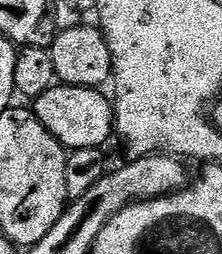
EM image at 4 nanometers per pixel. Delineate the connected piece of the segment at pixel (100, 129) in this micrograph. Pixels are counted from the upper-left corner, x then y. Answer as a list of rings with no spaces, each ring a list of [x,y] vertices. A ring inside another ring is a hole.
[[[57,84],[33,101],[32,111],[65,149],[101,149],[115,133],[115,109],[111,99],[107,99],[102,93],[101,89],[95,87]]]

